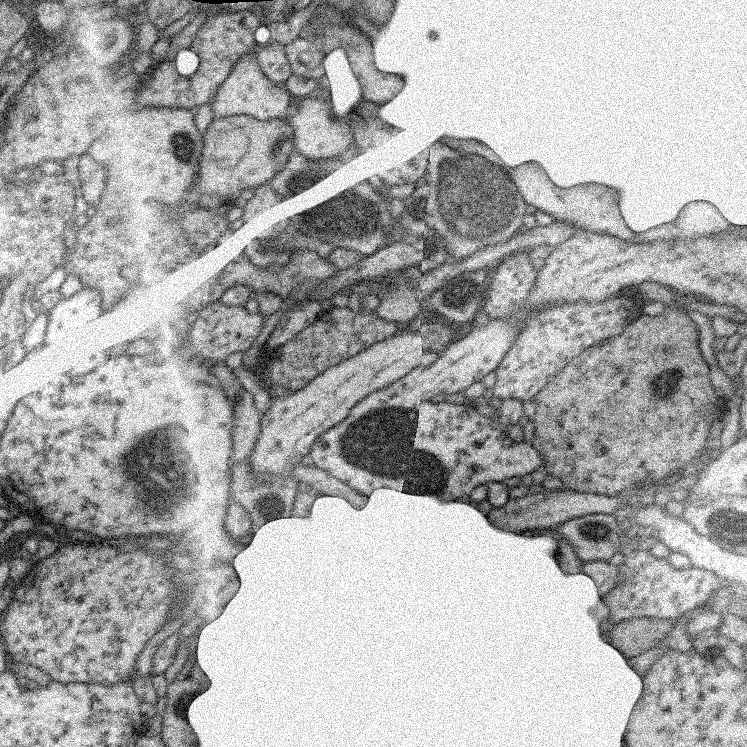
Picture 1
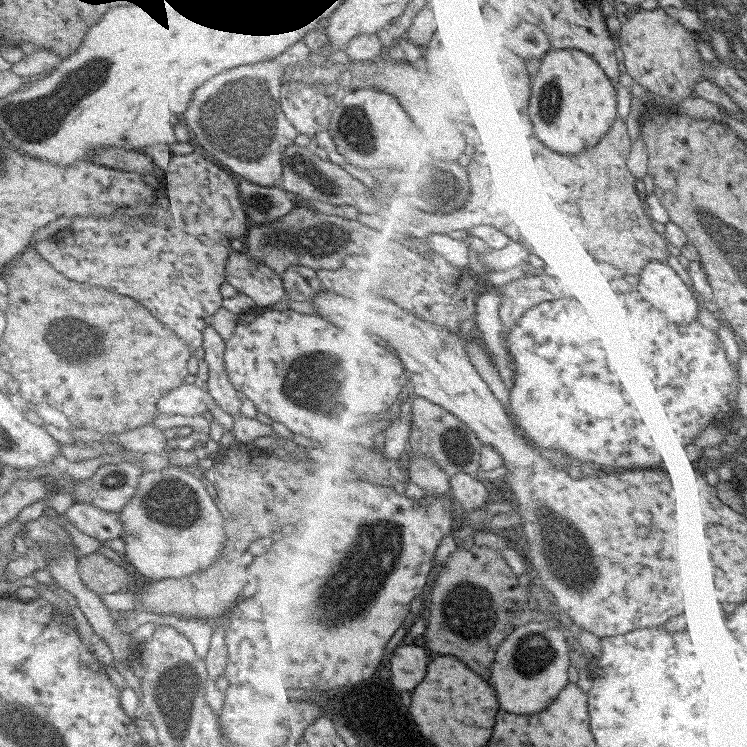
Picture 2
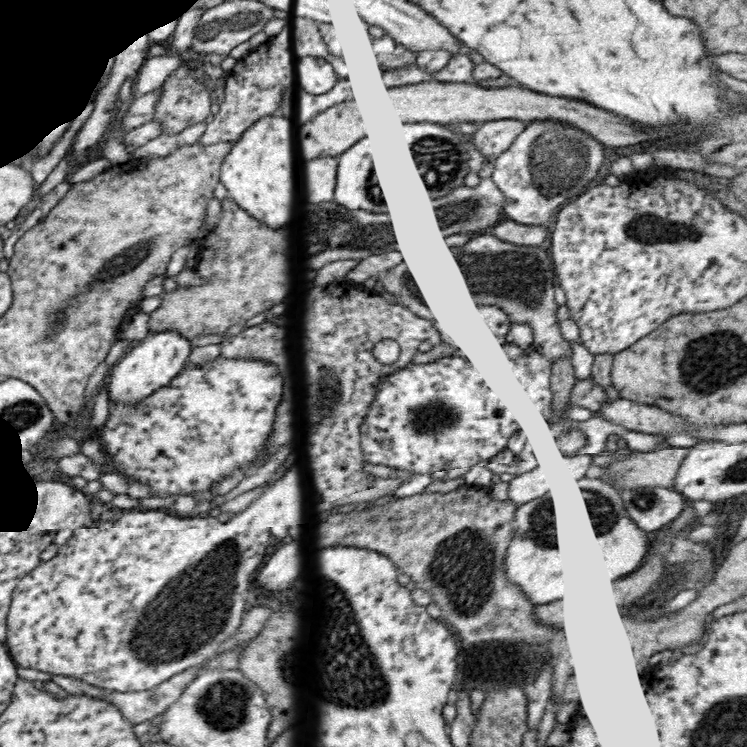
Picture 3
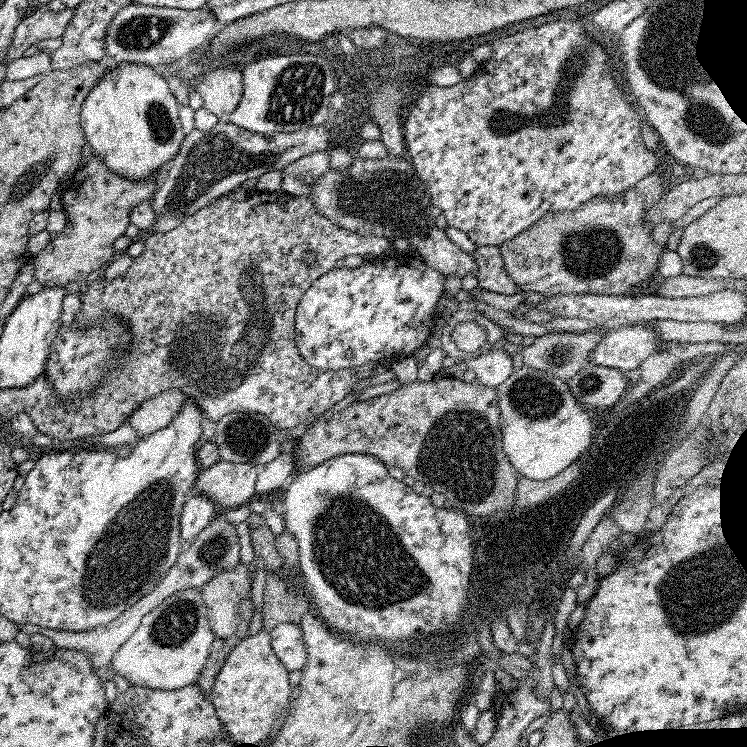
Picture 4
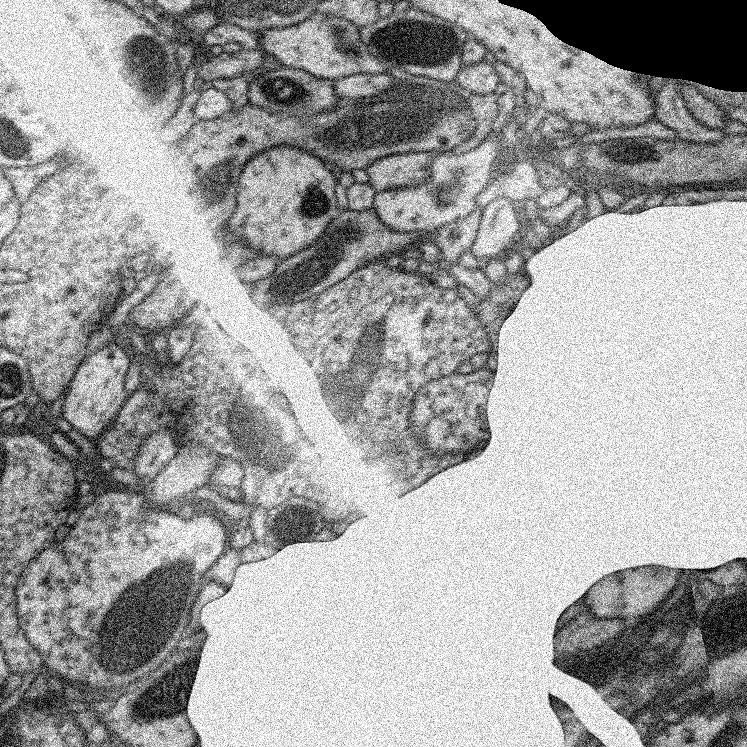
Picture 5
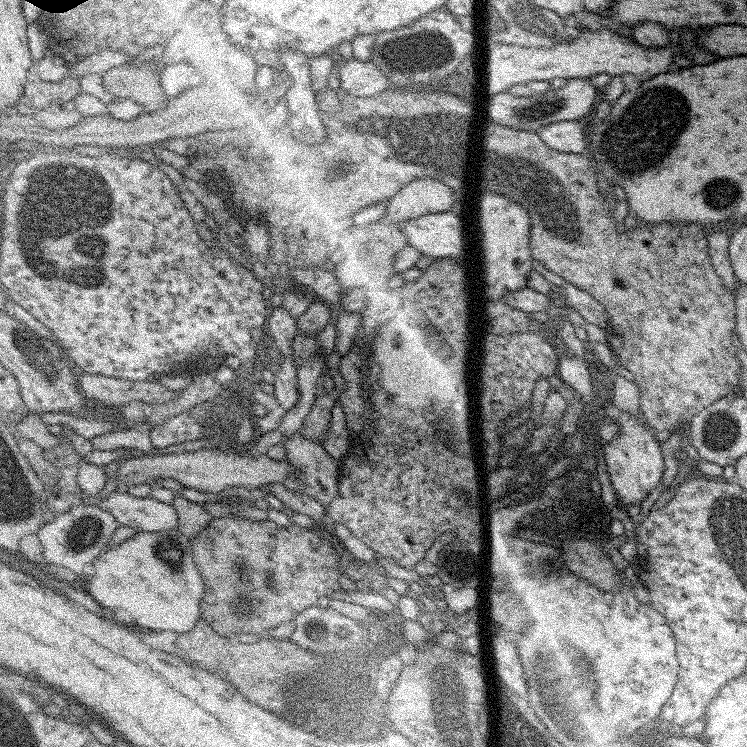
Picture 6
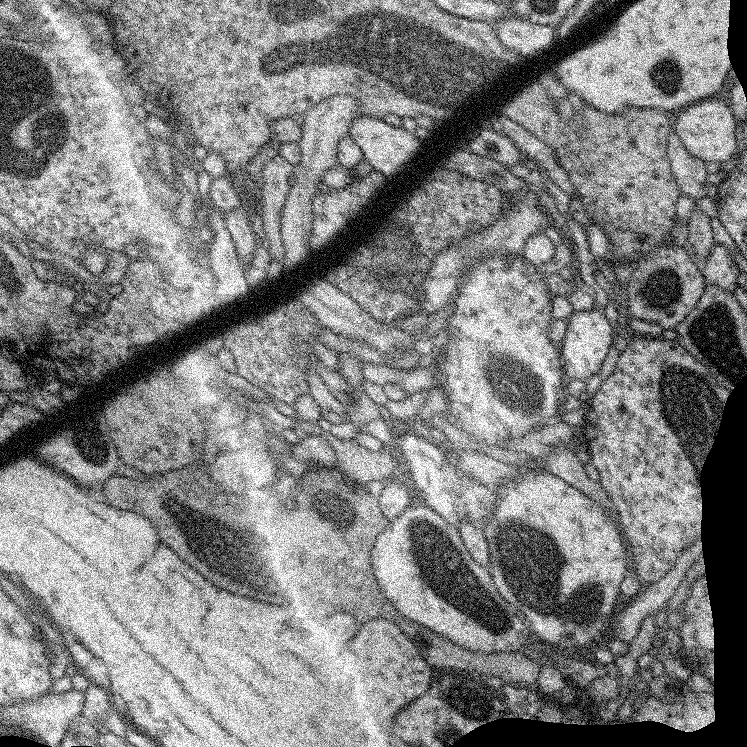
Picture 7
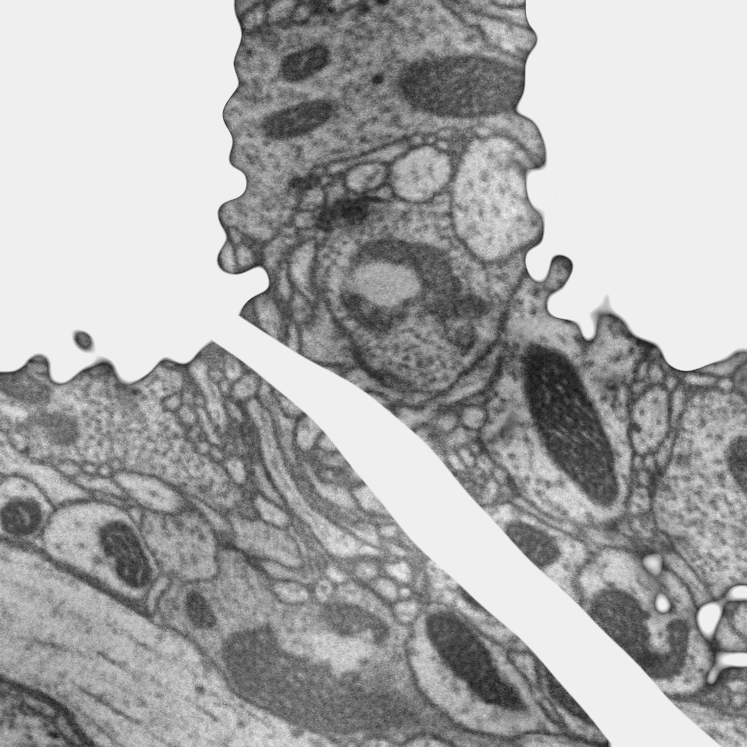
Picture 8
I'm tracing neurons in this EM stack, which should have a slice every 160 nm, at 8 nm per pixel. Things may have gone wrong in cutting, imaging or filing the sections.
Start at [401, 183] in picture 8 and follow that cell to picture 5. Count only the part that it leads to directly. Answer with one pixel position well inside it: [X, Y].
[454, 179]

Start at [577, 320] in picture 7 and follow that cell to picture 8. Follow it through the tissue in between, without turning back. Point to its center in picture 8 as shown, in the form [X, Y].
[651, 412]

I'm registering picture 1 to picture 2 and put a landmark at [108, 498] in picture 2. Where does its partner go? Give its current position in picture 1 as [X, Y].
[617, 554]

